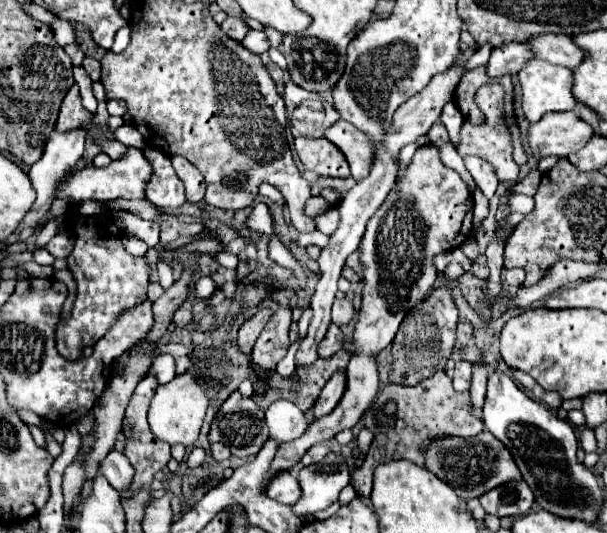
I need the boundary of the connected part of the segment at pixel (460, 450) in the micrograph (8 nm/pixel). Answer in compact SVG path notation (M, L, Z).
M482 431L470 439L444 437L432 441L430 449L426 451L426 469L450 485L462 499L476 499L498 485L522 479L514 457L490 431Z

